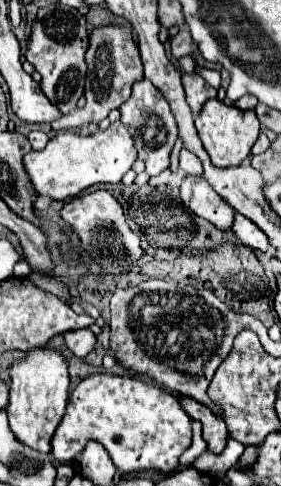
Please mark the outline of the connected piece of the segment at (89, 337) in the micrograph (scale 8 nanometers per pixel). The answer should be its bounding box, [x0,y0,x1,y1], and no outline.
[65,328,97,358]

